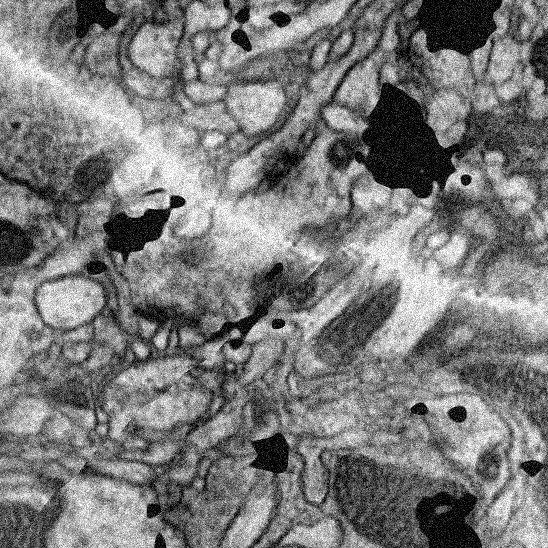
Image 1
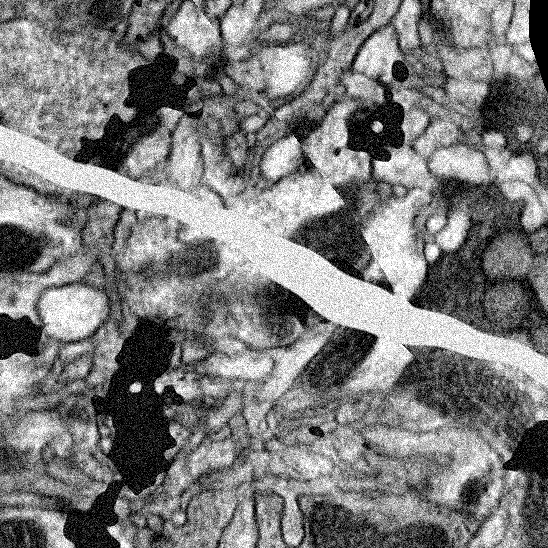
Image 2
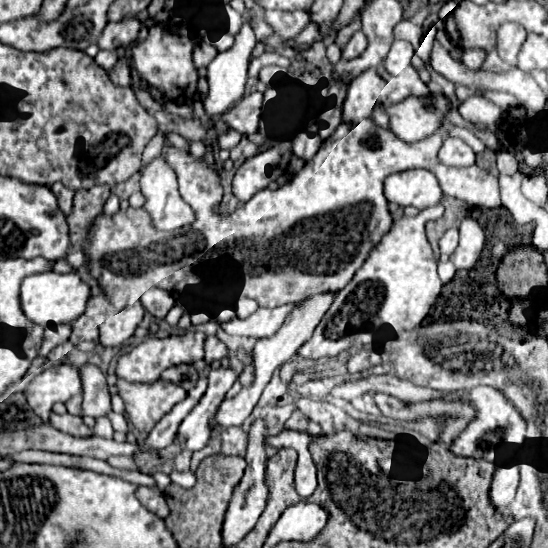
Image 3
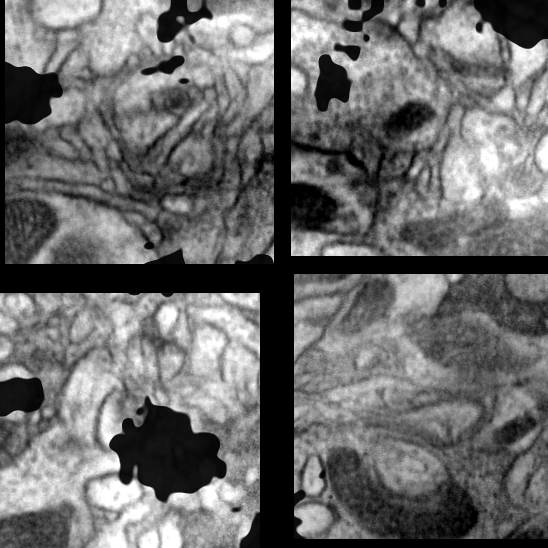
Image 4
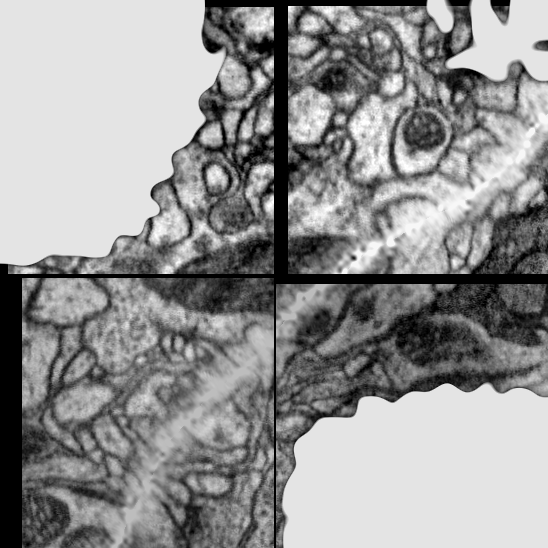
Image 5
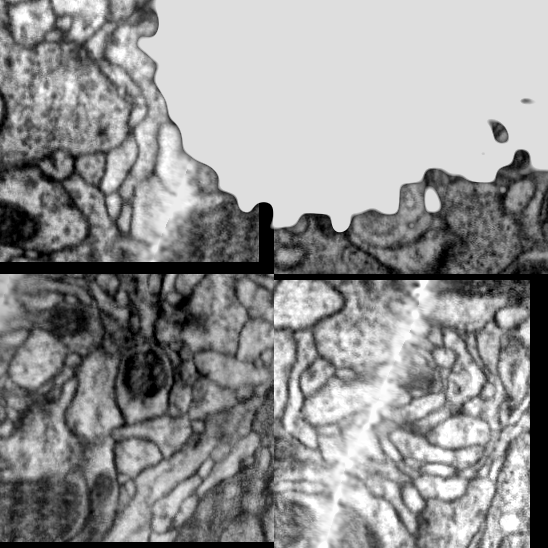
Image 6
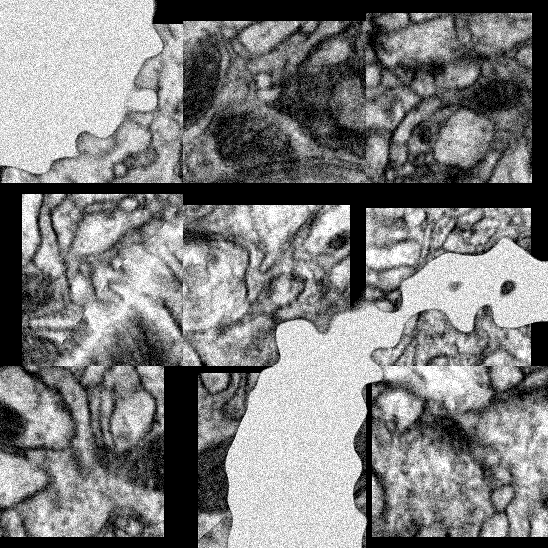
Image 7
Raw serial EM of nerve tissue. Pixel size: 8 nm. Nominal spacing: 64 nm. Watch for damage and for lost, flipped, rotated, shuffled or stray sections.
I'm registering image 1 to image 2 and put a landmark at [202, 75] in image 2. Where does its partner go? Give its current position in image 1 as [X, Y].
[161, 95]

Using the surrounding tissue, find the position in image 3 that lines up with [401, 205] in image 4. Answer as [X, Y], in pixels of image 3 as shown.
[100, 235]

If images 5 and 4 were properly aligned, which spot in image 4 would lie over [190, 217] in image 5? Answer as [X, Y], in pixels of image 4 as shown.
[482, 182]

